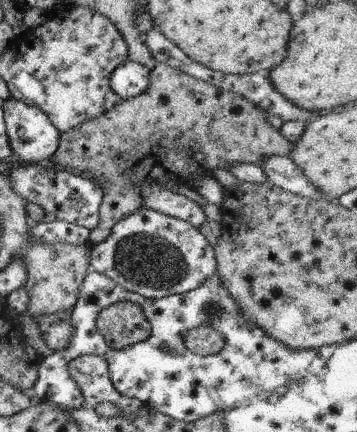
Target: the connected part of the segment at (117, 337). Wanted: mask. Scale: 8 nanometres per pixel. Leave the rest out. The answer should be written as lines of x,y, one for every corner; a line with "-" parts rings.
118,301
96,317
96,330
104,344
111,349
124,347
146,340
150,325
141,308
128,301

